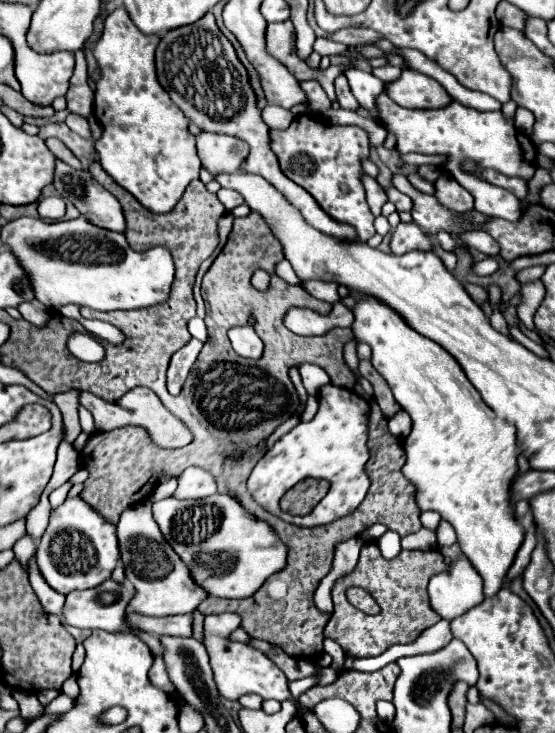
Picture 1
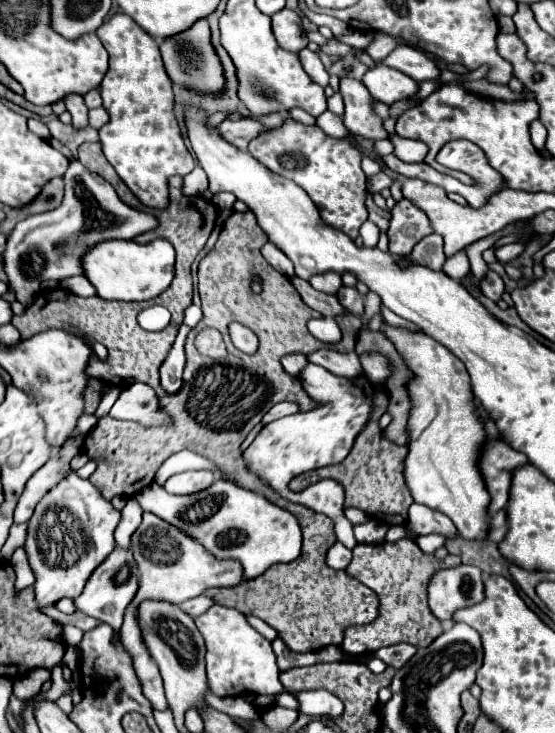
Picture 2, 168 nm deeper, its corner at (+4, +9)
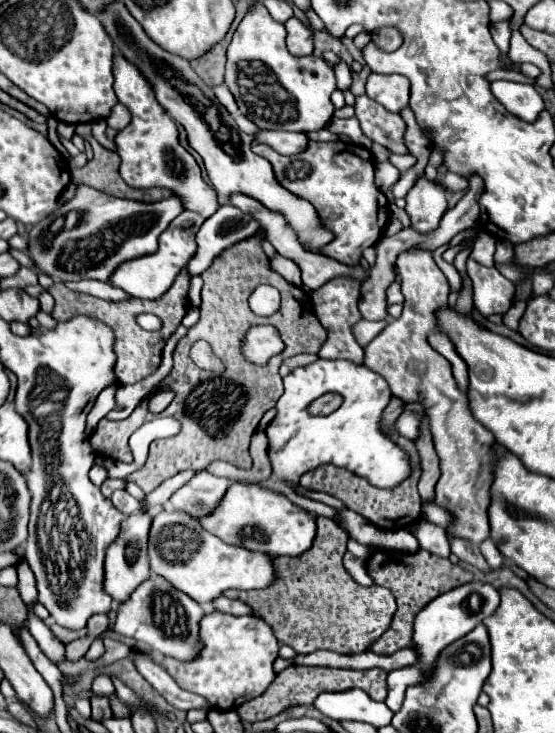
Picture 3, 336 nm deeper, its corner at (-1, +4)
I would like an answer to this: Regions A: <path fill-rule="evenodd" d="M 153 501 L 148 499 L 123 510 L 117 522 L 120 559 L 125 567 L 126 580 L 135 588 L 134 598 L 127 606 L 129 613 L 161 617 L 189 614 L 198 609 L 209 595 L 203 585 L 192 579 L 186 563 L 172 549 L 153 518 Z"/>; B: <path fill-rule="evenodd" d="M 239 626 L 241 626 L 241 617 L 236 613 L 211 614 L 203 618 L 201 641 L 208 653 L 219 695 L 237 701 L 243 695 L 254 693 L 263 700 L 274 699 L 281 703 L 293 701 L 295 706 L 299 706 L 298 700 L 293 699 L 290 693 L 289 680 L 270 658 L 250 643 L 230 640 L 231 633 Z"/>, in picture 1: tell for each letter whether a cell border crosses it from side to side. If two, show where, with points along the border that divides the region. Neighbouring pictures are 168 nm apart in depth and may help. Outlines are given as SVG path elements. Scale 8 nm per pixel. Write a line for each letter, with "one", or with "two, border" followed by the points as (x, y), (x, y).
A: one
B: one

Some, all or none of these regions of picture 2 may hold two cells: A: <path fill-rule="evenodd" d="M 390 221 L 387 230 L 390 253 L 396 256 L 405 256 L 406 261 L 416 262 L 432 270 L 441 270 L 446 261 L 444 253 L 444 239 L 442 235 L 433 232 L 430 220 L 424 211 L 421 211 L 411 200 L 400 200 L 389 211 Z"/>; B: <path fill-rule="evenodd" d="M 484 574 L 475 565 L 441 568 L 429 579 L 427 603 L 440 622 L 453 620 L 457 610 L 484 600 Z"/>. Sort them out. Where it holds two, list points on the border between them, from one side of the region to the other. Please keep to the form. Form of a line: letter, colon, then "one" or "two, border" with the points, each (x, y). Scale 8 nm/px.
A: two, border (433, 232), (424, 236), (406, 257)
B: one

